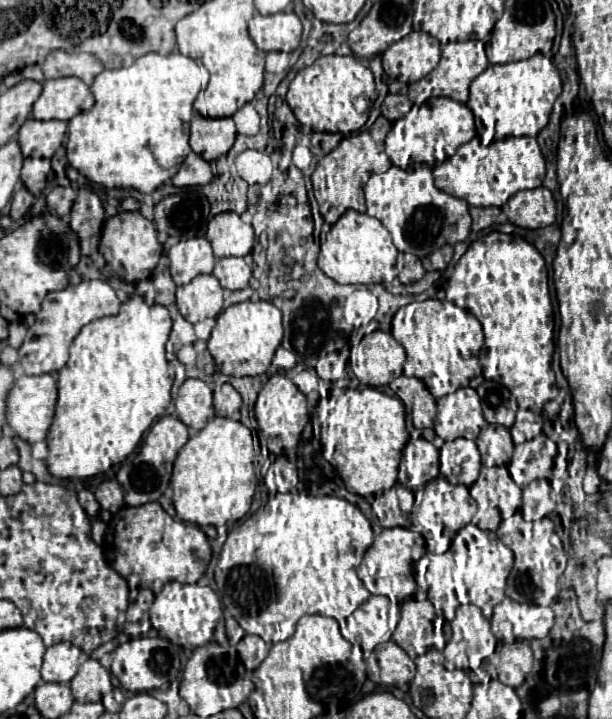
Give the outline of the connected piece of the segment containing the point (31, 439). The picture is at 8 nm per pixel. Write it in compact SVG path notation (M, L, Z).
M22 375L20 379L14 381L8 399L6 399L6 419L12 431L28 441L28 443L38 443L46 439L46 433L52 425L54 419L54 405L56 405L56 379L54 375L38 375L38 377L28 377Z

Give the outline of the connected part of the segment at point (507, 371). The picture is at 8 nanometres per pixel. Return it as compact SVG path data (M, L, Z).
M492 231L482 239L470 243L466 253L454 267L454 273L445 288L448 301L470 311L480 319L486 337L486 357L482 357L484 377L496 383L504 383L508 391L516 397L520 409L530 409L534 413L542 411L542 405L554 399L556 385L554 371L550 367L554 353L554 319L552 319L552 299L550 299L549 277L546 263L534 245L518 235L504 235Z

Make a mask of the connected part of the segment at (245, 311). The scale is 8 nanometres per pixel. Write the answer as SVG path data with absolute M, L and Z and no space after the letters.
M244 301L230 305L218 315L216 327L208 339L208 351L214 357L216 367L224 375L246 377L246 375L262 375L274 357L282 341L282 313L270 301Z

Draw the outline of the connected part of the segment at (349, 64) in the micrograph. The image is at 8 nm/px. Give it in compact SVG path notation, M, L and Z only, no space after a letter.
M326 55L316 59L310 67L296 73L290 83L286 103L294 111L296 119L310 127L312 131L328 131L328 133L352 133L362 129L368 121L371 103L376 97L374 75L368 67L364 67L356 57L340 57Z

